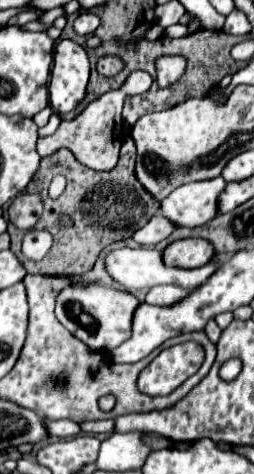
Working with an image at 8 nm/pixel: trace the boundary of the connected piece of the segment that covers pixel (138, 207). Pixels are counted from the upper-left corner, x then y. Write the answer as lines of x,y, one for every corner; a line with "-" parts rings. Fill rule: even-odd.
62,148
54,156
42,160
42,168
36,172
34,178
36,180
32,180
30,192
40,194
44,200
44,214
36,222
36,228
52,232
54,246
46,254
46,258
40,262
20,258
28,274
48,274
48,276
86,274
92,270
96,258
106,246
118,240
130,238
132,232
142,228
150,220
150,216
156,214
160,208
160,202
150,192
146,192
144,186
136,180
134,160
122,160
120,164
116,164
116,168
108,172
96,172
82,166
70,150
-
56,174
64,174
68,184
62,196
52,200
48,198
48,194
42,194
40,188
46,188
48,180
52,180
-
60,212
66,212
72,218
74,222
72,228
58,226
58,222
54,220
54,214
60,214

